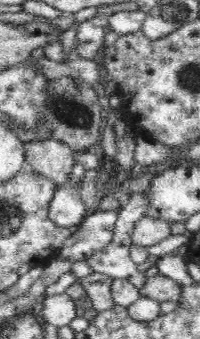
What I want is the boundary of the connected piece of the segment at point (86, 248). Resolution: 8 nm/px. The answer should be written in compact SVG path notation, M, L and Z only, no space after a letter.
M95 209L92 215L82 220L79 229L63 244L58 258L71 264L89 260L112 242L117 219L117 211Z

